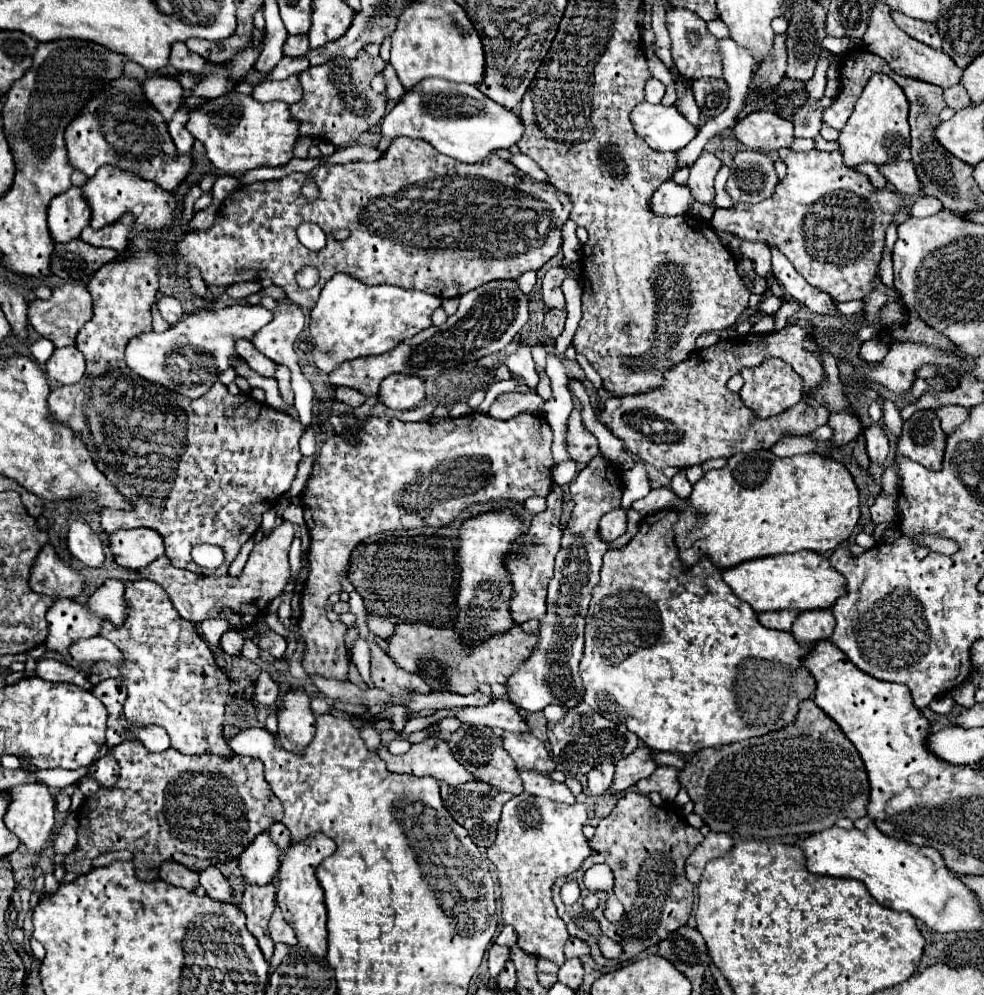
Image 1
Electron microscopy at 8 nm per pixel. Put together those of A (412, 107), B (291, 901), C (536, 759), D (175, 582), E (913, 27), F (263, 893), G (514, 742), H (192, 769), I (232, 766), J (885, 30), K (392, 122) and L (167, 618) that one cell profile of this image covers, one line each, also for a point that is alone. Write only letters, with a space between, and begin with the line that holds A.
A K
B
C G
D
E
F
H I
J
L

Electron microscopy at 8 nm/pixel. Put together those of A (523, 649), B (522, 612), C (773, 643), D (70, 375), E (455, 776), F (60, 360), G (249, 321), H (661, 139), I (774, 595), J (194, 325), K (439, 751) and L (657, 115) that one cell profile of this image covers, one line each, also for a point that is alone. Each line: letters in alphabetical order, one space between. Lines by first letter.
A
B
C
D F
E K
G J
H L
I

